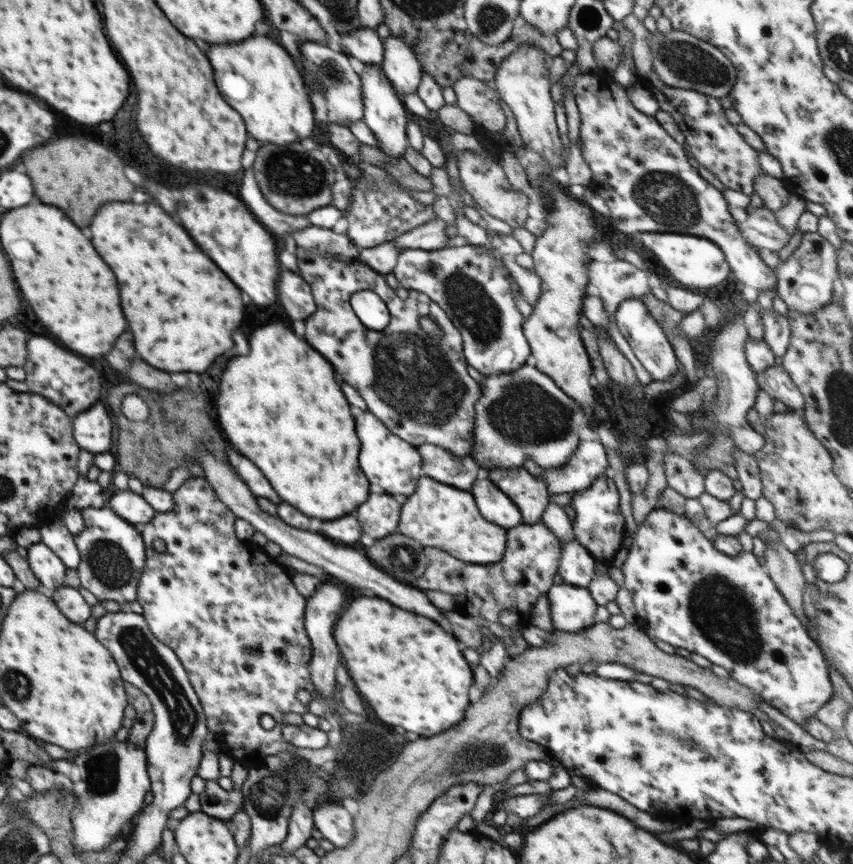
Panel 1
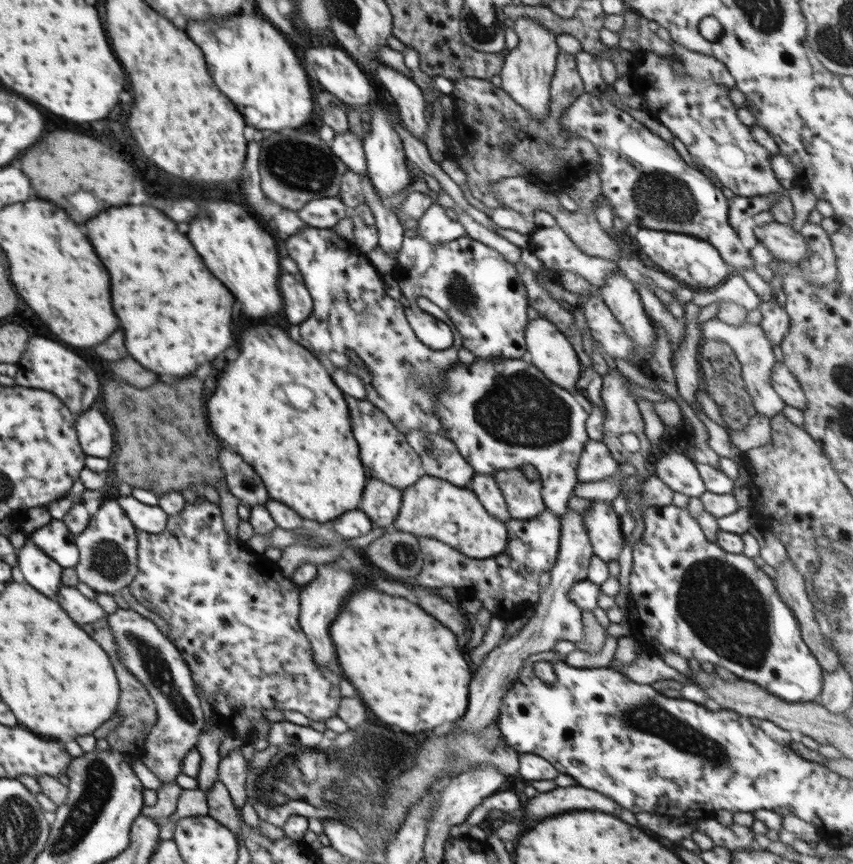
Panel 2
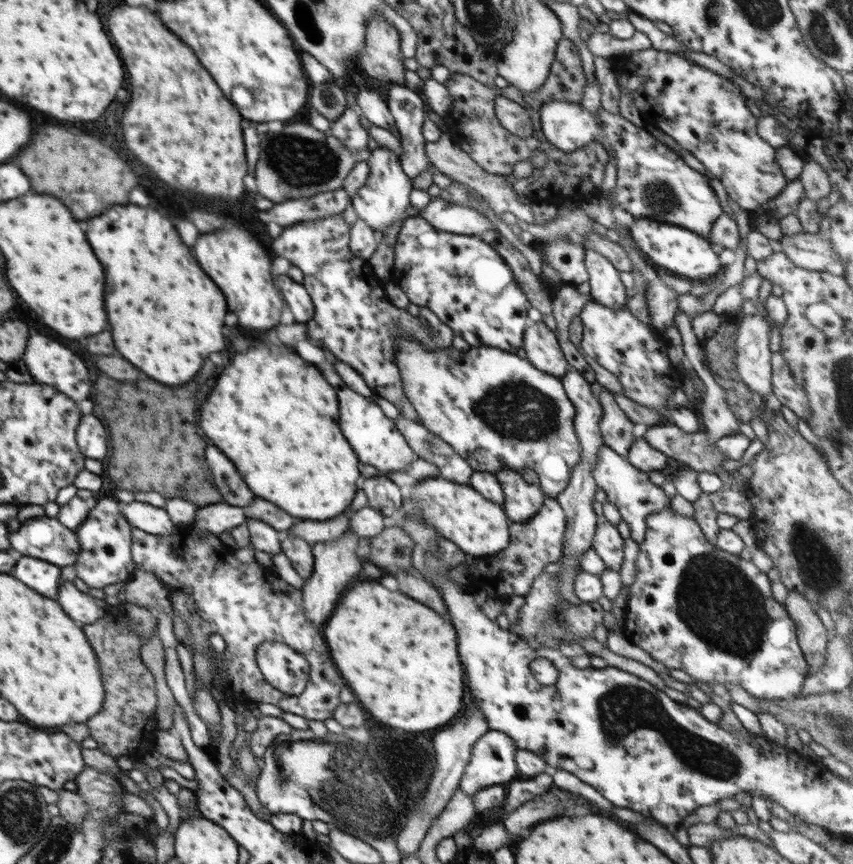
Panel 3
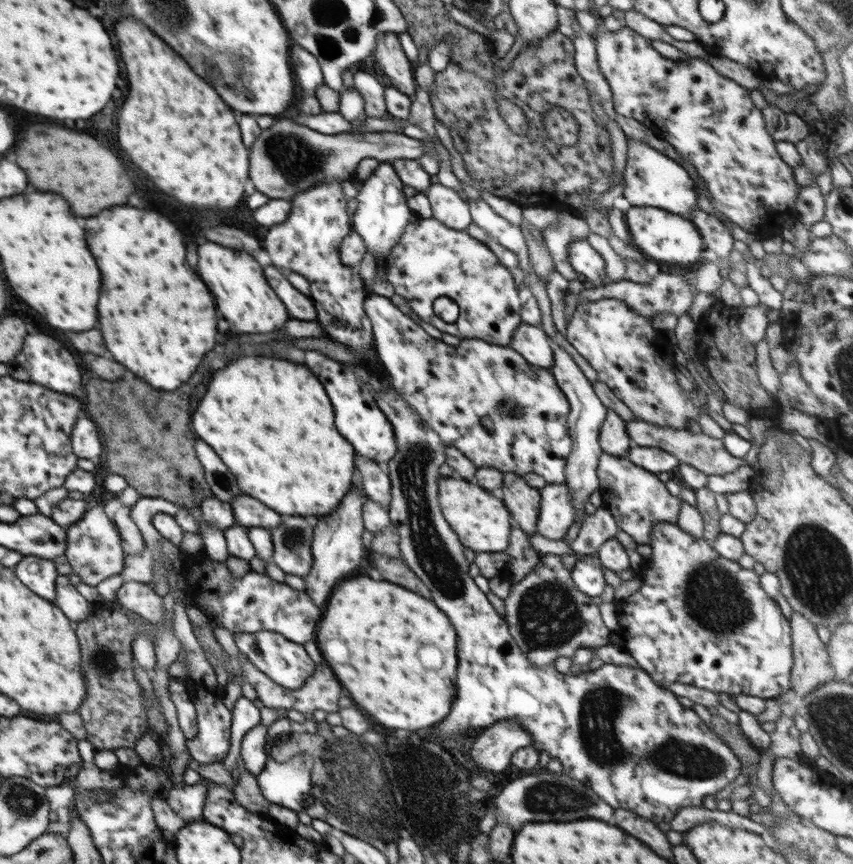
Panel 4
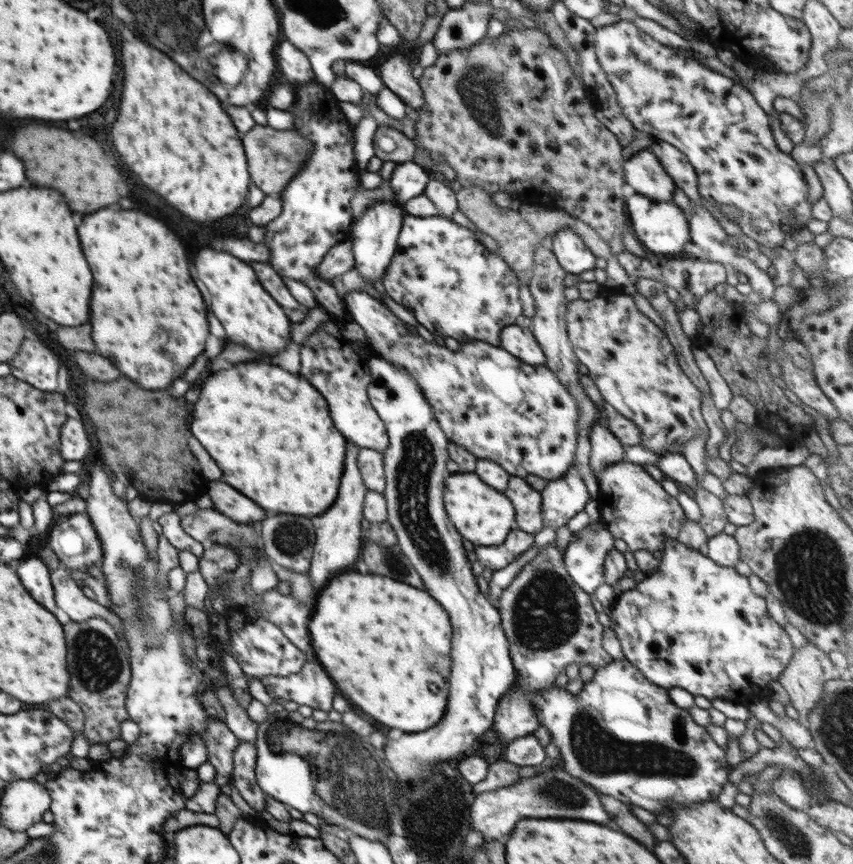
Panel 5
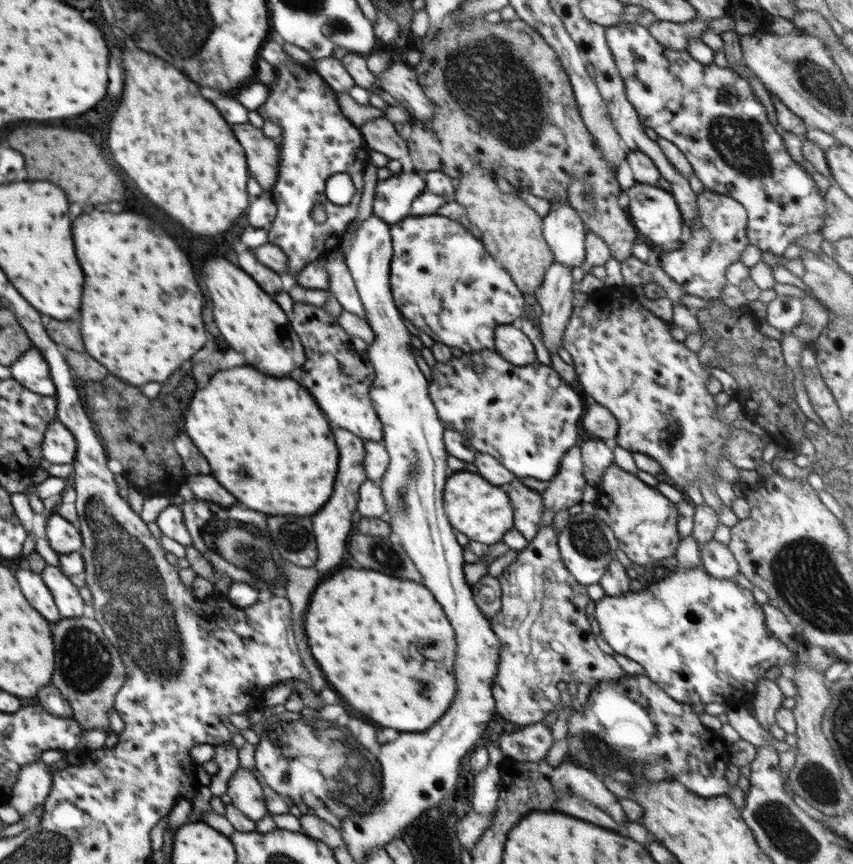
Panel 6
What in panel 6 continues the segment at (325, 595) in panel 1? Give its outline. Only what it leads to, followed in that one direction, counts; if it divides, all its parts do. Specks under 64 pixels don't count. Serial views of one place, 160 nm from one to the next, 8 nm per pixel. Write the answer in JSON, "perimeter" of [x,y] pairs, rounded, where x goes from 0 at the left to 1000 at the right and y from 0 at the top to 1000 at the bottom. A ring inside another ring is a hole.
{"perimeter":[[[389,491],[389,500],[394,507],[394,516],[396,516],[396,551],[394,551],[394,560],[392,560],[392,572],[389,576],[382,581],[382,586],[366,597],[368,604],[368,619],[370,620],[373,644],[367,655],[373,662],[385,662],[392,660],[394,655],[401,653],[410,619],[415,613],[413,596],[419,590],[419,581],[421,580],[422,564],[429,558],[430,550],[427,543],[428,519],[426,508],[421,505],[395,494]]]}

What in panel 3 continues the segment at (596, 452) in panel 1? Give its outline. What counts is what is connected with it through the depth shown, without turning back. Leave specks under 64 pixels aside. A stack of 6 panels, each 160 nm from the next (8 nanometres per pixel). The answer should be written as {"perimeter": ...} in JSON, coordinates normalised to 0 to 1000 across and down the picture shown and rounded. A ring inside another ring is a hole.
{"perimeter":[[[708,514],[701,520],[701,532],[699,532],[699,539],[694,542],[694,552],[699,561],[708,567],[712,581],[722,584],[728,595],[728,603],[739,611],[739,623],[747,628],[756,624],[756,604],[764,593],[788,589],[787,576],[778,571],[776,565],[762,558],[760,547],[748,544],[734,530],[726,528],[717,519]]]}

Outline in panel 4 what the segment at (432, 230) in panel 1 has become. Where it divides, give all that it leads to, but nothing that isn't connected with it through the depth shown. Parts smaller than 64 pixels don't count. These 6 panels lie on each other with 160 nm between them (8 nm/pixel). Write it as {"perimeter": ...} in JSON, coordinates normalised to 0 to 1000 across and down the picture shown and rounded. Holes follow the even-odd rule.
{"perimeter":[[[509,212],[498,225],[505,236],[506,252],[518,257],[521,262],[546,267],[555,257],[550,235],[544,233],[532,219]]]}

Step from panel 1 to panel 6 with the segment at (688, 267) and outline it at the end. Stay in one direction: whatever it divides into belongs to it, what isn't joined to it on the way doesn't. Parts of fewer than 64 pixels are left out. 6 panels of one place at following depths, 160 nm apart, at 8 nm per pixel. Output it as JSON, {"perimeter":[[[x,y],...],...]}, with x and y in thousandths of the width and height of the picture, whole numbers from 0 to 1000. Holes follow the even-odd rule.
{"perimeter":[[[748,211],[741,218],[737,218],[735,223],[739,233],[734,245],[749,271],[760,275],[757,280],[764,280],[769,285],[781,285],[781,282],[788,282],[792,278],[797,278],[800,262],[803,257],[795,235],[787,222],[781,222],[770,215]]]}

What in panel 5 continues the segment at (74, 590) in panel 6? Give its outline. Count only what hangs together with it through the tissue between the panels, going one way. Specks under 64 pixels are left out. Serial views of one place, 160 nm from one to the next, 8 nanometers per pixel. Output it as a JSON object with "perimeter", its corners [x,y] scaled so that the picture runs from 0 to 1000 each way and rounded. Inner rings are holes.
{"perimeter":[[[69,656],[59,663],[61,678],[68,704],[81,713],[82,719],[96,720],[106,715],[121,715],[127,719],[136,729],[136,735],[145,745],[149,735],[147,722],[138,712],[138,708],[122,703],[110,693],[103,692],[96,683],[96,678],[84,670],[81,660]]]}

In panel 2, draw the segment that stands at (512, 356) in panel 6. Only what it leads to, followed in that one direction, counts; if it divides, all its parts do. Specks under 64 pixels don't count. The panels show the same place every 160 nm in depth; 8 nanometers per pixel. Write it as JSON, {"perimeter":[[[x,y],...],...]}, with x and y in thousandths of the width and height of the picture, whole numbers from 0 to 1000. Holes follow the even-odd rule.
{"perimeter":[[[632,366],[619,372],[615,382],[615,395],[618,398],[618,418],[632,426],[642,440],[657,446],[666,454],[676,453],[676,442],[681,435],[678,411],[668,395],[654,382],[654,376],[642,370],[640,367]]]}

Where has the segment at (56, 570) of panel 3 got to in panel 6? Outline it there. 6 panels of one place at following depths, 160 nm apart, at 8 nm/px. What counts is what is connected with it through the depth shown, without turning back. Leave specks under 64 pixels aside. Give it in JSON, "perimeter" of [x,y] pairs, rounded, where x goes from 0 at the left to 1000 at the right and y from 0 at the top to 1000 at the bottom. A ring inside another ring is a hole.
{"perimeter":[[[33,656],[19,660],[19,671],[30,690],[30,694],[56,718],[68,720],[73,713],[63,698],[59,683],[49,671],[48,663],[40,662]]]}

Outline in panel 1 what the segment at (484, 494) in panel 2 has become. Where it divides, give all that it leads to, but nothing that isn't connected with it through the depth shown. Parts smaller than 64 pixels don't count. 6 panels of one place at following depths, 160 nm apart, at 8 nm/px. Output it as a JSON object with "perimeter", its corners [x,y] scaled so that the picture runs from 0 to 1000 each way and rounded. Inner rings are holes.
{"perimeter":[[[558,556],[553,563],[553,574],[563,588],[563,595],[589,611],[596,613],[612,608],[610,589],[589,567],[584,567],[574,556]]]}

